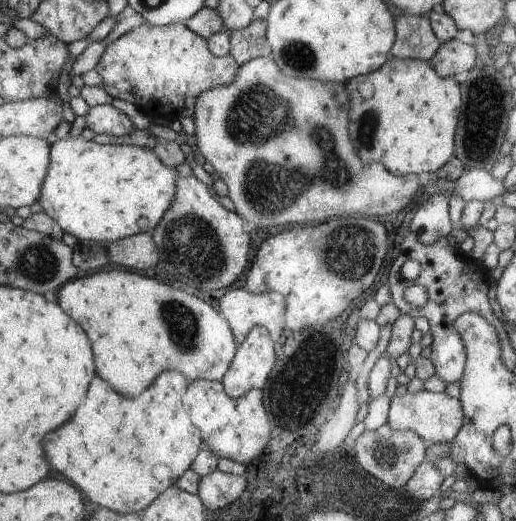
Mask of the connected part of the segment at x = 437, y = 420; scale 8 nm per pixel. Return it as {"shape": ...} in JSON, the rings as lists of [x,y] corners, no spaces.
{"shape":[[[422,389],[414,394],[407,392],[403,396],[394,395],[391,398],[386,424],[395,431],[415,432],[420,438],[423,438],[427,444],[442,444],[442,442],[449,443],[457,435],[458,430],[460,430],[464,422],[463,418],[463,406],[459,398],[451,397],[445,392],[435,393]]]}

